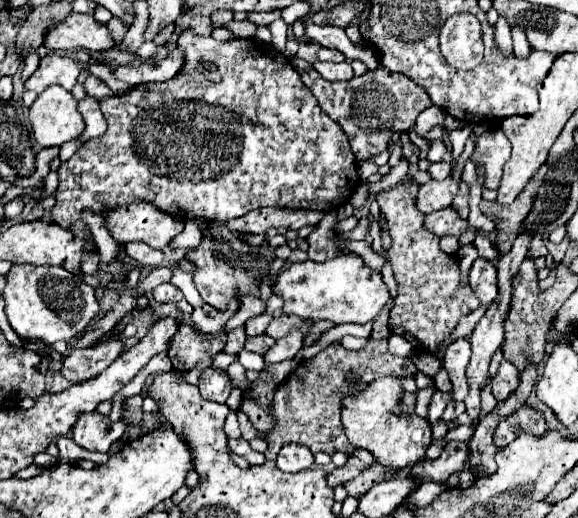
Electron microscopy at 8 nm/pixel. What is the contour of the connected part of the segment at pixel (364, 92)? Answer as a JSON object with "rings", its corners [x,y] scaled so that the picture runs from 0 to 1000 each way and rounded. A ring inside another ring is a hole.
{"rings":[[[505,114],[502,122],[519,141],[526,164],[550,191],[557,214],[592,245],[619,311],[633,311],[637,303],[661,295],[682,257],[716,245],[727,214],[747,203],[740,180],[734,180],[734,172],[727,172],[716,156],[706,156],[706,149],[692,149],[692,141],[671,141],[661,129],[654,129],[651,137],[637,137],[626,149],[609,149],[606,156],[585,160],[561,156],[526,114]]]}

